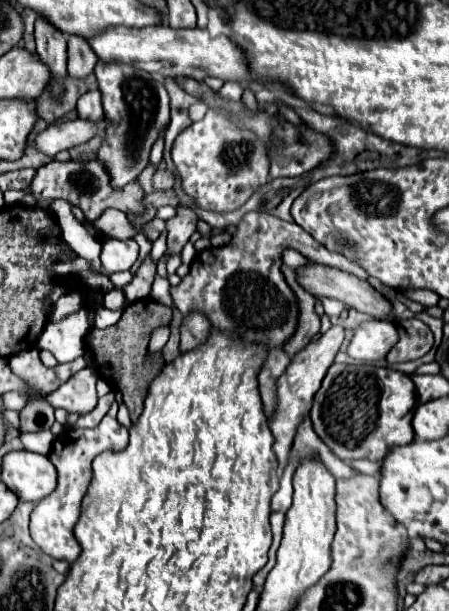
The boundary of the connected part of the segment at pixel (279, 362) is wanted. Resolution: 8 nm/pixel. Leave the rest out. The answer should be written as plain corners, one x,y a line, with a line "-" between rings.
250,211
236,225
232,241
226,247
208,247
200,251
190,265
190,273
182,277
180,285
170,287
174,305
184,315
188,311
202,311
214,327
232,331
246,341
262,341
268,345
270,355
266,357
266,363
258,375
266,415
270,415
270,407
274,407
274,387
278,387
278,377
290,363
282,351
282,343
294,333
298,323
298,299
286,285
280,271
282,251
288,247
313,262
368,279
368,273
358,263
350,263
344,255
328,251
300,225
282,221
264,211

